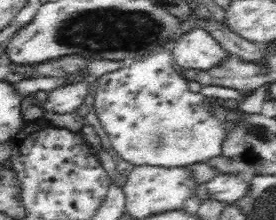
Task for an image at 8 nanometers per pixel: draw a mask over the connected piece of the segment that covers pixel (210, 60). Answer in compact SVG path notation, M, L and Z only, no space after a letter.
M195 28L187 32L179 44L173 46L171 53L174 63L182 68L193 70L209 70L213 66L221 66L230 52L222 47L219 40L203 28Z

